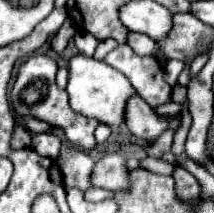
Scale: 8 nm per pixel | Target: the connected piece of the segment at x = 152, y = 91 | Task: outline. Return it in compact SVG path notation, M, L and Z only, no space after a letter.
M119 44L111 54L107 54L105 62L125 74L151 108L171 102L173 88L165 82L163 66L155 56L137 56L127 44Z

